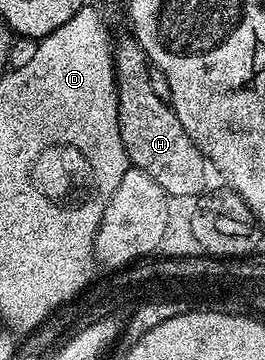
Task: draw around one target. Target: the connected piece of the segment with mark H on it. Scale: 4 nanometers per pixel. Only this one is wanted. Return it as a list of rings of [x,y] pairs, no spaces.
[[[135,38],[117,39],[114,59],[120,106],[119,124],[129,163],[149,174],[166,194],[174,197],[190,196],[193,199],[199,197],[206,190],[207,160],[186,134],[169,101],[154,88],[148,55]]]

